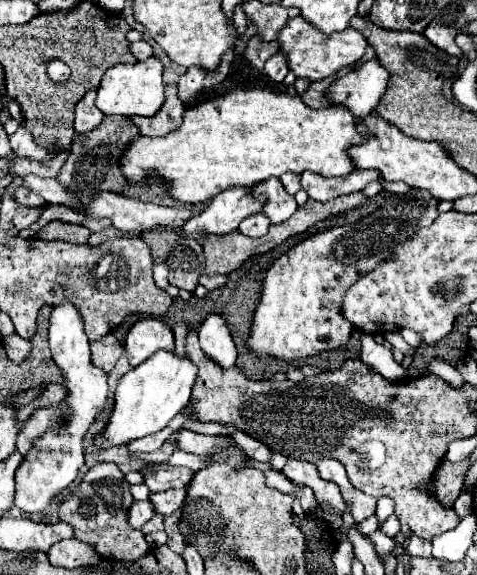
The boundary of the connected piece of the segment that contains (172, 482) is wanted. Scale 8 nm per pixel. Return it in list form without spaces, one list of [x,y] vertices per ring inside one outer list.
[[[155,463],[151,465],[149,473],[143,473],[143,483],[151,489],[151,493],[157,493],[157,491],[167,491],[167,489],[187,487],[191,477],[193,477],[193,471],[189,467]]]

